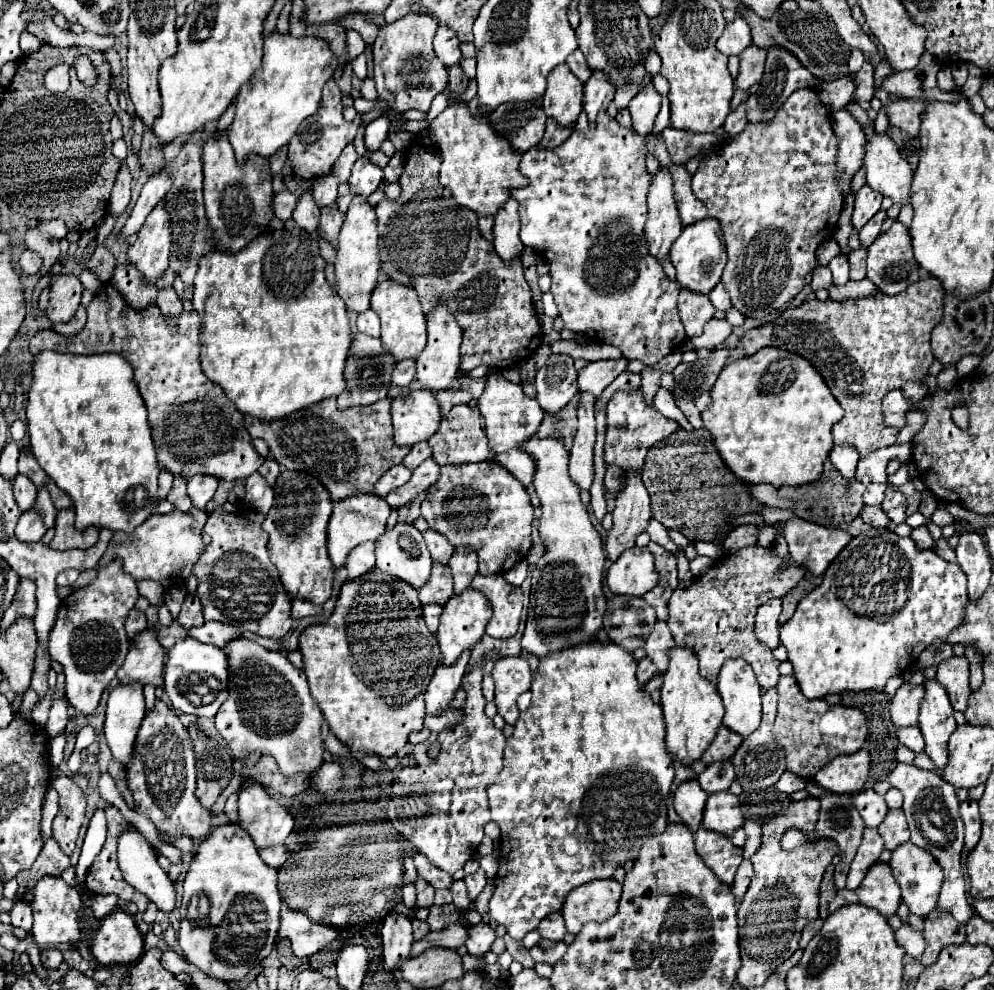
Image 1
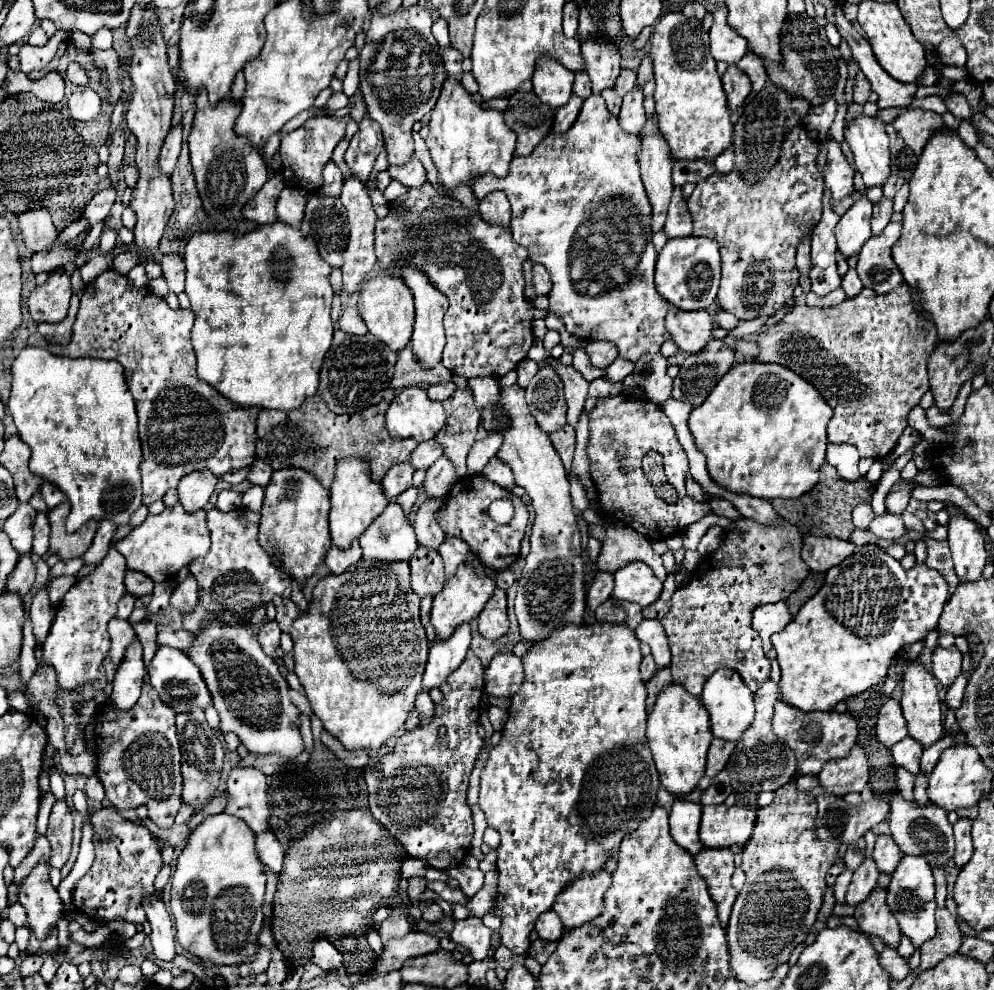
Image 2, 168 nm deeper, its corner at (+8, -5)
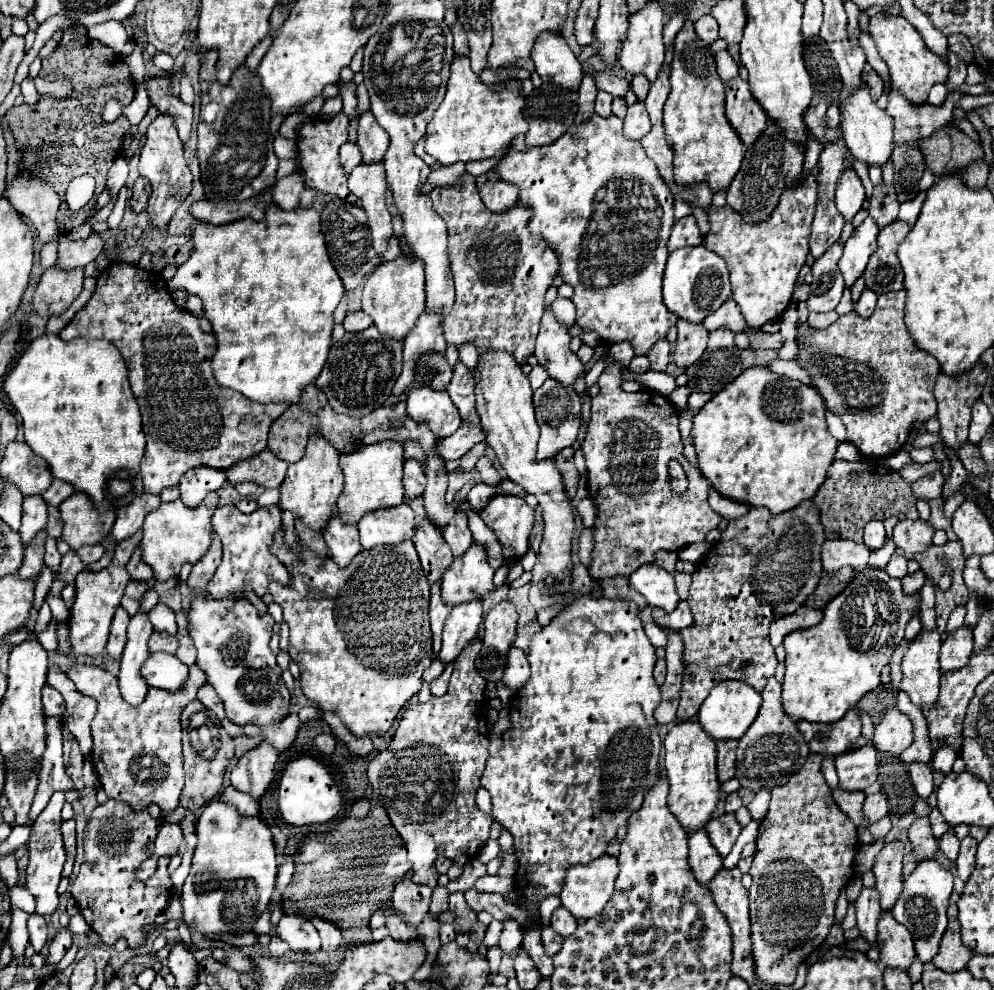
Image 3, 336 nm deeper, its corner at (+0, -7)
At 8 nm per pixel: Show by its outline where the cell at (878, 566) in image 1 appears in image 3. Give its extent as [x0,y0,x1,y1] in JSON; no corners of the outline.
[782,567,920,723]

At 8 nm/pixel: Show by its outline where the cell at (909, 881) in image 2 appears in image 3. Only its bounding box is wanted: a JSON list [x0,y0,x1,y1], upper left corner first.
[892,861,952,963]

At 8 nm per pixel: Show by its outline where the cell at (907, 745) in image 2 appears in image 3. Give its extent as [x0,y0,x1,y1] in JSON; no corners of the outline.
[910,761,932,797]

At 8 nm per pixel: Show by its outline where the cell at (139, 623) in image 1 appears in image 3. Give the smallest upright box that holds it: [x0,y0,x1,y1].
[124,581,148,601]

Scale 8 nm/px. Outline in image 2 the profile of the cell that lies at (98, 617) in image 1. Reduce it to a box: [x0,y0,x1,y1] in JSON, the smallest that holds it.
[44,553,126,689]

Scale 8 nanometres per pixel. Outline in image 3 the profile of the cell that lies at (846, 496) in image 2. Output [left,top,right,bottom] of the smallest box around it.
[812,461,918,543]

